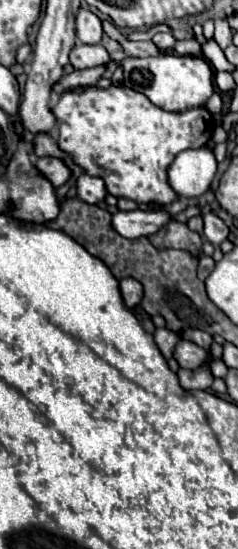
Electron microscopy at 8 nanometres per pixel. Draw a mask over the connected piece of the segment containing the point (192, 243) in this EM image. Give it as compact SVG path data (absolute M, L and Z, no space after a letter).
M170 221L166 227L162 227L158 233L148 237L154 247L164 247L164 249L184 249L190 251L192 255L198 255L202 249L202 239L196 231L190 231L186 223Z

